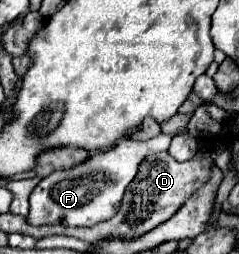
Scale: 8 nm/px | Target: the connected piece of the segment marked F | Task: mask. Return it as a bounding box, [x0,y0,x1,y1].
[28,135,170,227]

